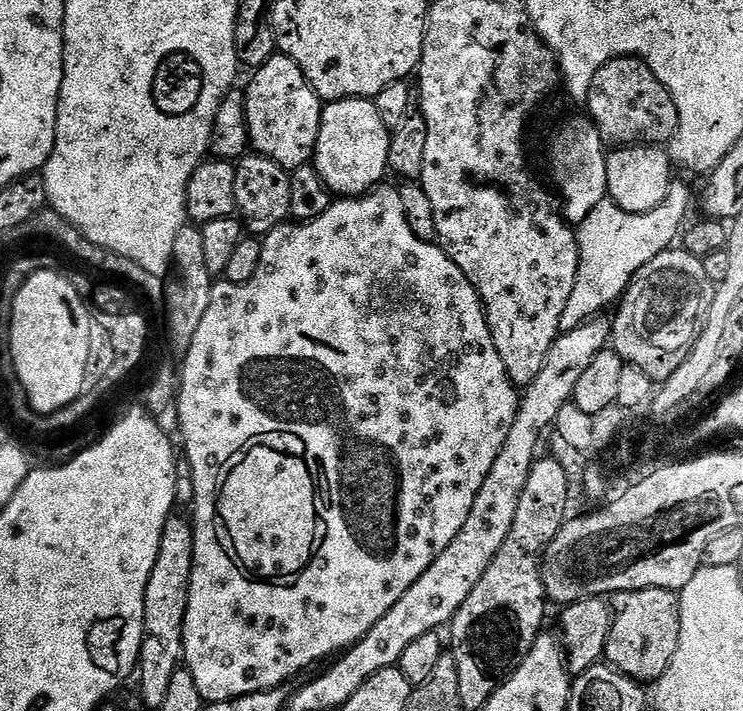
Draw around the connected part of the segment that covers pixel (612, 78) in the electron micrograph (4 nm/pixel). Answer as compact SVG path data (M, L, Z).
M636 56L614 58L606 62L606 66L598 70L598 74L594 74L594 82L590 82L586 107L587 115L608 146L664 146L671 141L678 126L678 106L674 106L672 96L666 90L666 86L658 82L650 66Z

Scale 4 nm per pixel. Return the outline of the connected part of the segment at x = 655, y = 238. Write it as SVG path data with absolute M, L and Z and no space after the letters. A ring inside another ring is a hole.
M673 182L662 206L654 206L654 210L649 212L627 212L608 198L594 206L594 210L590 210L590 214L578 225L576 232L576 241L580 247L578 278L574 282L574 290L570 290L566 309L562 312L560 331L574 330L601 310L611 309L628 289L634 274L638 274L638 270L642 270L650 258L668 251L677 243L689 219L688 206L691 202L691 190L680 182Z

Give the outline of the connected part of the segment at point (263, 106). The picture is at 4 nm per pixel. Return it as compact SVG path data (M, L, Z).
M277 54L263 64L261 68L251 73L252 81L244 92L244 109L248 123L248 143L253 153L265 156L278 166L294 169L309 163L315 157L318 130L320 129L320 114L322 101L320 95L313 90L306 74L289 56Z

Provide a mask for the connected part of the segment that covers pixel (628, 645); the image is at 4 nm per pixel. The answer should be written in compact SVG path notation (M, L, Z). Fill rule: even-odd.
M661 588L618 592L611 597L614 609L608 645L604 647L607 663L617 672L641 682L660 680L678 650L680 637L680 597Z

